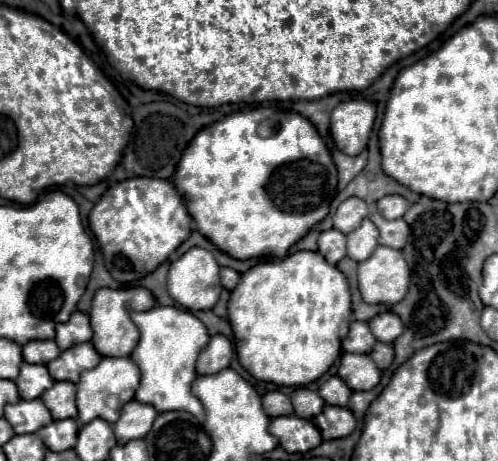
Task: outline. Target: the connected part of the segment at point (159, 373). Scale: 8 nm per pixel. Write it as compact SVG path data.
M153 306L151 310L145 312L131 312L133 322L137 324L141 338L137 348L131 352L131 360L141 368L141 384L137 388L137 396L135 400L141 400L143 404L153 404L153 408L157 408L157 412L169 412L169 410L183 410L193 414L199 422L205 420L201 402L191 394L191 382L195 380L195 362L197 356L201 352L201 348L205 348L205 344L209 344L209 332L205 328L205 324L193 316L189 310L177 308L177 306Z

